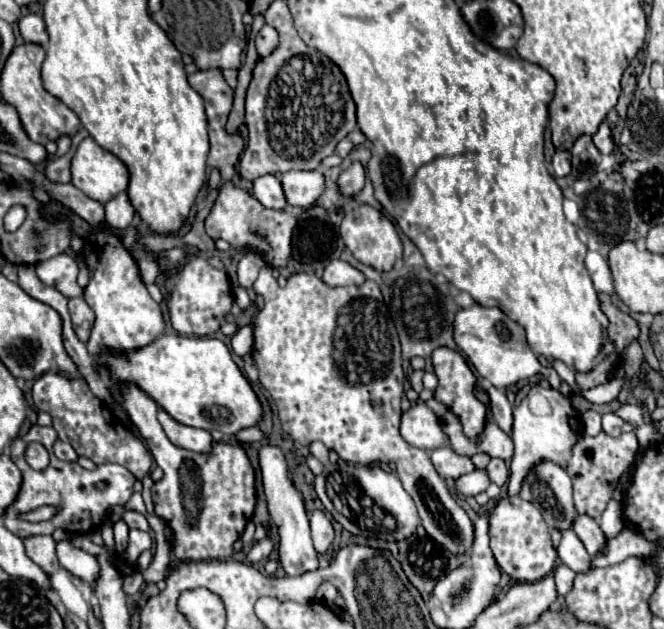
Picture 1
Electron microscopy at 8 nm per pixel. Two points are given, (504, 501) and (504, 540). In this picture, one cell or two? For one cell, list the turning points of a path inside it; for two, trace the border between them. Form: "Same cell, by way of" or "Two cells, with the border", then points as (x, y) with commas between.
Same cell, by way of (510, 521)

